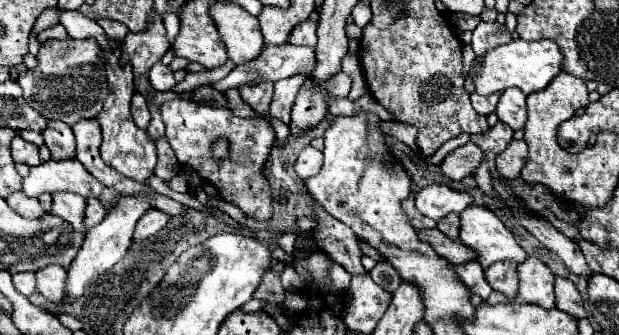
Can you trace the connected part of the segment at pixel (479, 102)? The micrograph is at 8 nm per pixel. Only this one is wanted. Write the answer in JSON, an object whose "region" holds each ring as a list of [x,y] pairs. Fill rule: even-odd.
{"region":[[[472,92],[472,106],[480,112],[480,114],[490,114],[496,110],[496,104],[498,104],[498,98],[500,98],[500,92],[494,92],[490,96],[480,96],[476,92]]]}

